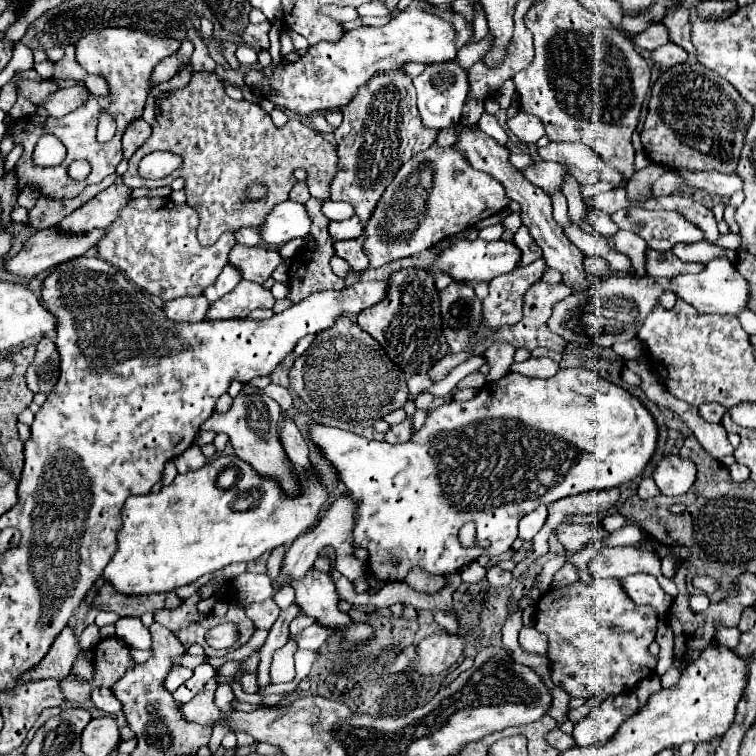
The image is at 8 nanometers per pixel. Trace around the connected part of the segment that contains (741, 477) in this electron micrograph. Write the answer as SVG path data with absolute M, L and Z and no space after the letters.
M740 463L730 465L728 471L730 471L730 477L732 477L736 483L744 483L744 481L750 477L750 469L744 467L744 465L740 465Z

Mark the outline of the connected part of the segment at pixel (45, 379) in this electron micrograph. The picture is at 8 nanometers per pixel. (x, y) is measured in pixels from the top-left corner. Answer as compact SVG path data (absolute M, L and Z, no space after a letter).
M42 339L36 345L36 357L28 367L26 383L34 393L50 393L58 381L58 351L52 339Z

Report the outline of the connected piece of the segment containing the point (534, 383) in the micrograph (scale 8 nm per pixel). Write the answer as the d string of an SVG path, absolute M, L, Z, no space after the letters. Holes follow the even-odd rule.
M576 367L576 369L560 369L554 377L548 379L540 379L540 377L526 377L522 373L508 373L506 377L502 377L500 381L494 383L486 383L474 399L470 401L456 401L456 403L444 403L440 407L436 407L432 413L428 413L426 423L420 431L416 431L406 443L398 443L398 445L390 445L386 441L368 441L356 433L350 431L342 431L336 427L328 427L328 425L312 425L310 427L310 437L312 441L322 449L324 457L338 469L340 473L340 481L350 489L350 495L354 497L356 503L356 515L354 515L354 529L352 529L352 539L354 539L354 547L364 547L368 549L370 557L368 557L368 573L374 575L378 581L382 583L390 583L390 581L406 581L406 575L414 569L420 567L422 571L426 571L428 575L452 575L452 573L460 573L462 567L466 567L468 563L476 561L480 555L490 555L490 557L498 557L502 553L506 553L514 539L518 537L518 523L520 519L534 511L540 503L554 503L562 497L570 497L570 495L578 495L578 493L586 493L592 489L612 489L624 483L630 483L632 479L640 477L648 463L654 457L656 445L658 445L658 423L652 417L652 413L644 407L644 403L630 395L624 387L600 377L596 371L584 369L584 367ZM464 523L474 523L476 525L476 543L480 543L480 539L490 539L490 547L464 547L458 541L458 533L460 527ZM392 559L400 559L400 565L394 565Z

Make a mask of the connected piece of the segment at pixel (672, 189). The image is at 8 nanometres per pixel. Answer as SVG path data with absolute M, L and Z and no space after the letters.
M666 171L666 173L654 183L652 193L654 193L656 197L660 197L660 195L672 195L672 193L676 193L680 187L682 187L682 189L688 189L686 179L684 179L684 177L678 177L676 173Z

